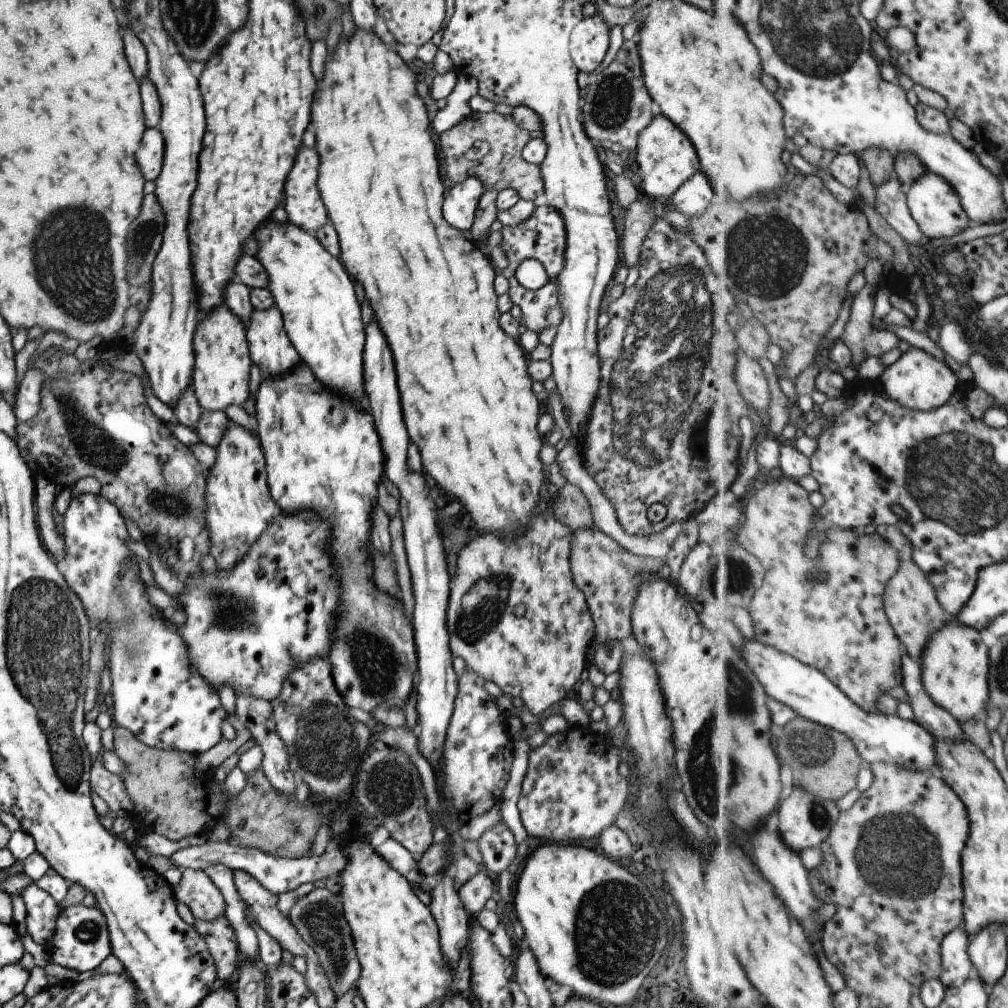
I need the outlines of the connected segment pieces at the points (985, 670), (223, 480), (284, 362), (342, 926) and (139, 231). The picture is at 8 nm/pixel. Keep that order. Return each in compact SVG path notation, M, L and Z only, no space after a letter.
M957 617L951 619L949 624L930 640L922 663L926 690L936 704L949 710L960 722L987 717L993 661L991 648L982 640L978 628L962 624Z
M231 419L228 420L228 428L222 434L222 440L216 446L216 462L209 469L206 480L206 526L210 531L210 554L214 556L217 568L222 570L232 570L234 566L248 554L249 548L252 548L266 526L270 526L274 518L278 518L281 510L274 498L270 496L270 486L267 482L266 462L261 442L255 431L247 430L244 427L235 424Z
M272 306L268 310L254 310L250 314L250 320L247 325L247 341L249 344L250 358L253 364L260 368L263 378L274 378L274 376L282 376L289 373L301 362L300 355L288 334L284 330L282 313Z
M328 888L313 889L303 898L298 898L290 910L290 922L297 930L298 936L316 952L330 982L330 988L338 997L352 990L361 974L352 933L342 912L339 893L333 894Z
M154 193L145 195L140 214L130 222L126 236L126 278L132 292L151 284L153 262L163 242L164 226L166 218L158 198Z

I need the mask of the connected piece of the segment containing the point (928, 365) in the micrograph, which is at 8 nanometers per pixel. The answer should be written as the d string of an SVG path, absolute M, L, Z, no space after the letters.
M916 347L903 353L898 361L890 365L884 372L882 381L894 402L920 411L941 409L952 400L962 385L959 373L954 372L947 362L936 358L932 352L924 348Z

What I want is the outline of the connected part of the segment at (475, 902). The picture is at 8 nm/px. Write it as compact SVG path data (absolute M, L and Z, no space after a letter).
M483 867L474 874L468 882L465 882L457 891L463 907L470 914L470 917L476 918L479 912L484 910L484 905L494 894L494 881Z

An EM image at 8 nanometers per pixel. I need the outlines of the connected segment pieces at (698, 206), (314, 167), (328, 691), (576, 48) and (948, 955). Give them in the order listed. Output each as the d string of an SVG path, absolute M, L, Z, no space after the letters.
M696 170L670 198L671 208L689 218L702 216L715 192L708 177L702 170Z
M304 145L300 146L284 186L283 204L286 209L287 220L294 223L298 228L303 228L306 232L312 234L320 230L325 224L328 224L328 212L326 212L326 206L324 206L320 190L318 190L318 166L320 166L320 159L316 150Z
M314 658L298 666L286 678L278 698L270 704L276 732L290 758L291 771L298 772L318 798L337 801L354 785L354 774L366 757L366 746L372 735L366 724L350 715L350 708L338 694L329 659Z
M596 12L592 17L584 17L569 36L569 50L572 62L579 72L591 74L604 60L610 42L609 26Z
M965 927L950 933L943 942L944 974L941 976L948 988L964 984L978 976L978 968L970 956L972 938Z

